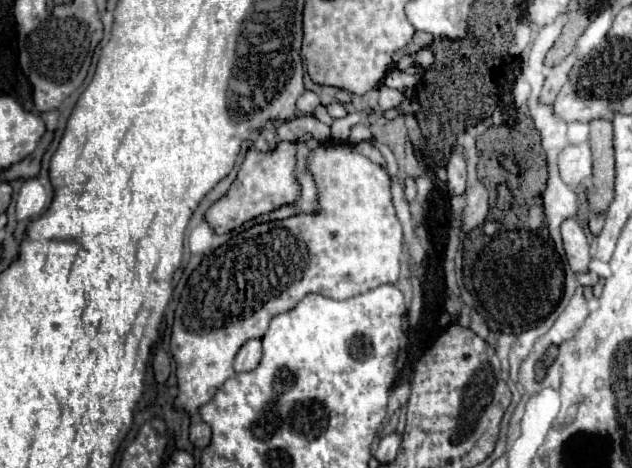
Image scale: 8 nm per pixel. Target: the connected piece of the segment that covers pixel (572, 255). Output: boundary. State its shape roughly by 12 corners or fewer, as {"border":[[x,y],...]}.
{"border":[[575,218],[561,224],[563,250],[573,272],[589,266],[589,242]]}

